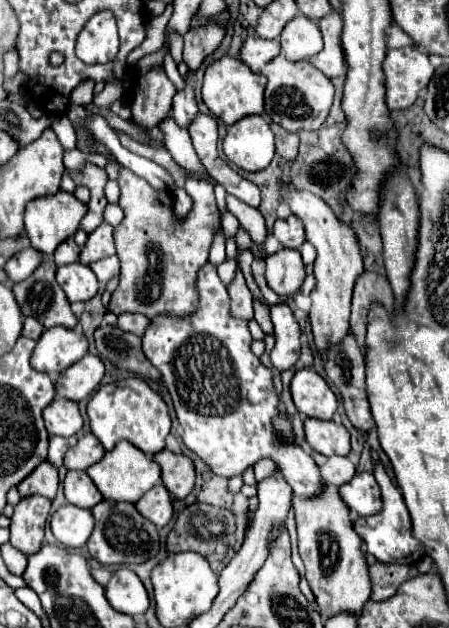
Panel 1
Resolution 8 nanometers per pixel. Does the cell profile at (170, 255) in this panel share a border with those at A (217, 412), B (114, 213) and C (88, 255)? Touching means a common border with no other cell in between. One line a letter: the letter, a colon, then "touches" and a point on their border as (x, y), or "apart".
A: touches (198, 299)
B: touches (123, 215)
C: touches (113, 241)

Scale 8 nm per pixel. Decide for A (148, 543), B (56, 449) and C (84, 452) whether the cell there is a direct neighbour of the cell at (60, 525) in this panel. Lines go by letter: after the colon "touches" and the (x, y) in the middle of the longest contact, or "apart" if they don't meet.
A: touches (93, 524)
B: apart
C: apart

